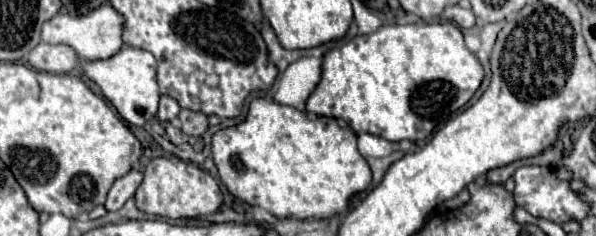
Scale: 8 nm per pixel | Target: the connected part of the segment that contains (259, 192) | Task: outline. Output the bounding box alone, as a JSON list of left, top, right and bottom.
[212,98,372,220]

